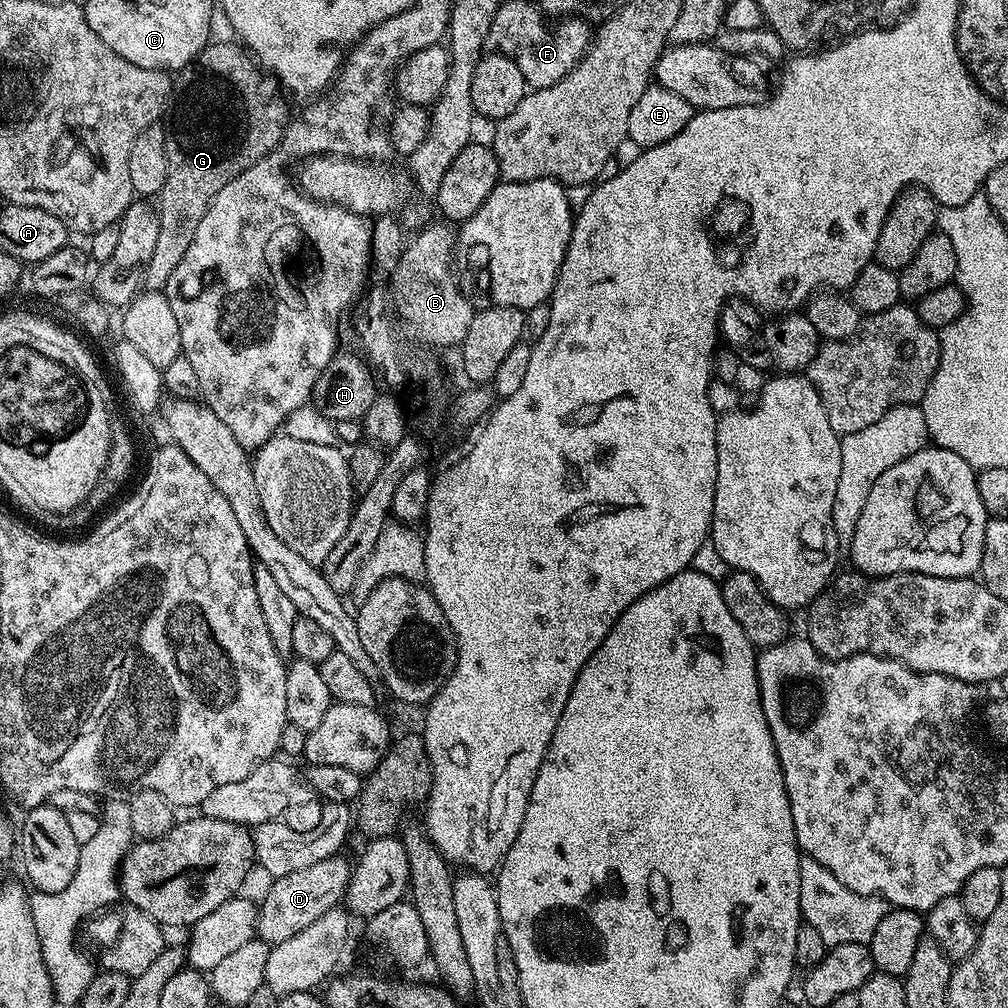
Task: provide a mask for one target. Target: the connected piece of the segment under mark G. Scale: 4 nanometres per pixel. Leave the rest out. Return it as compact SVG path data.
M209 42L186 67L175 73L172 80L172 91L168 93L168 102L162 117L162 127L166 138L166 182L162 186L158 197L158 239L154 241L154 255L151 256L150 262L144 271L143 287L145 289L163 290L168 285L170 274L178 267L178 262L182 262L183 256L186 255L186 249L190 247L190 241L193 240L194 234L198 230L198 222L202 222L202 214L206 214L214 194L218 194L218 190L222 190L222 186L226 186L226 182L234 182L234 178L238 178L238 174L250 170L250 166L254 166L259 160L273 155L279 149L280 139L284 136L284 129L290 111L288 112L287 106L284 105L283 98L285 99L285 97L278 91L277 81L271 75L261 71L243 47L237 46L235 43L232 44Z

